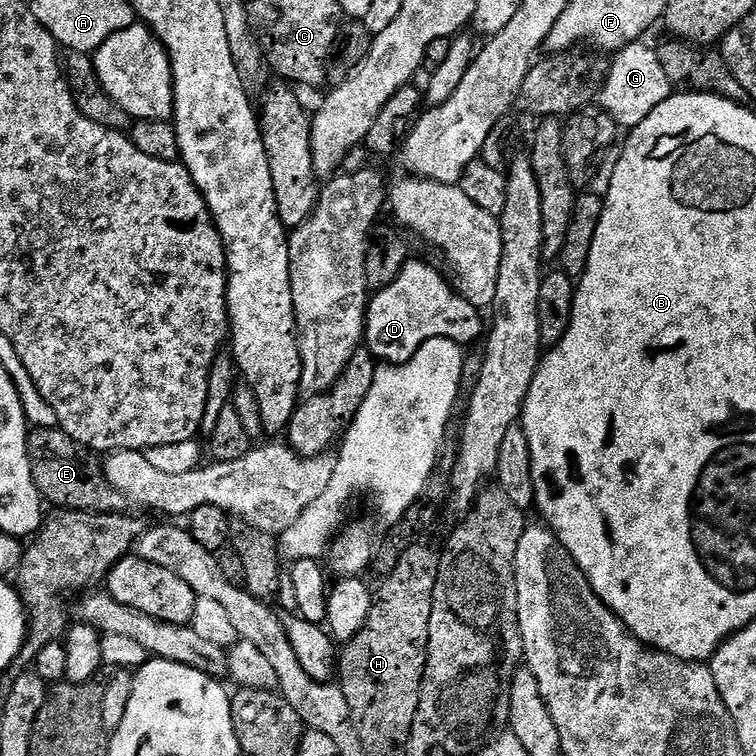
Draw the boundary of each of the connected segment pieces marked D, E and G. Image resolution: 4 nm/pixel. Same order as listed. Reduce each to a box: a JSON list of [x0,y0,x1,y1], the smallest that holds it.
[[363,258,486,366],[28,428,130,512],[598,40,671,130]]

